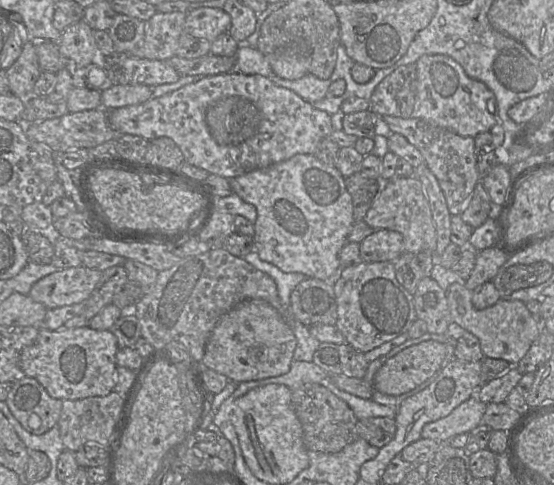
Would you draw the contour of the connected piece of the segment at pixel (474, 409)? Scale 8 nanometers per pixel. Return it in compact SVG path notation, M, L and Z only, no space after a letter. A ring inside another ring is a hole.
M476 395L456 407L449 415L426 424L421 437L438 442L448 440L459 434L469 434L483 422L487 404Z

